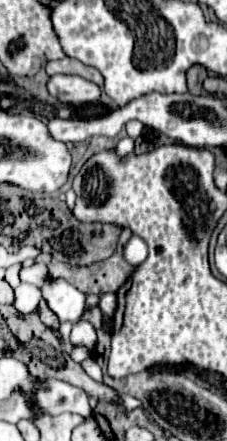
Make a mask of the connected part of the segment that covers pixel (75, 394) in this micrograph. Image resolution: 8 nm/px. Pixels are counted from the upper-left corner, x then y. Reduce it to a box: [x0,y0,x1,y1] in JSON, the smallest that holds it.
[34,379,92,417]

